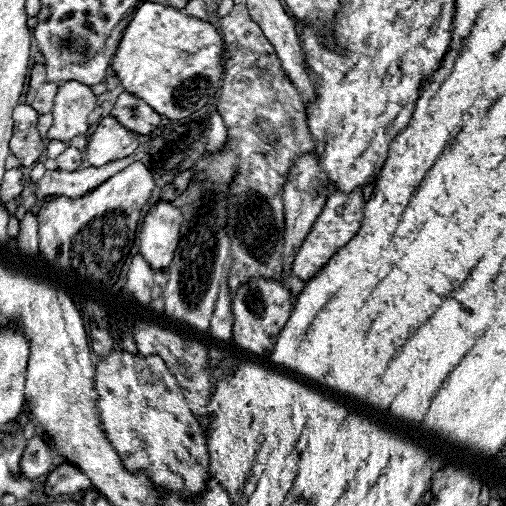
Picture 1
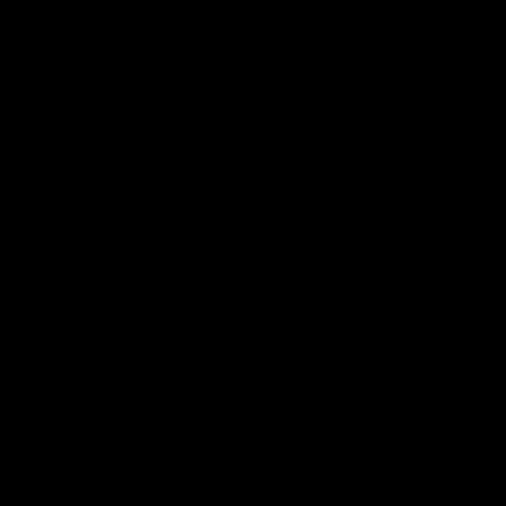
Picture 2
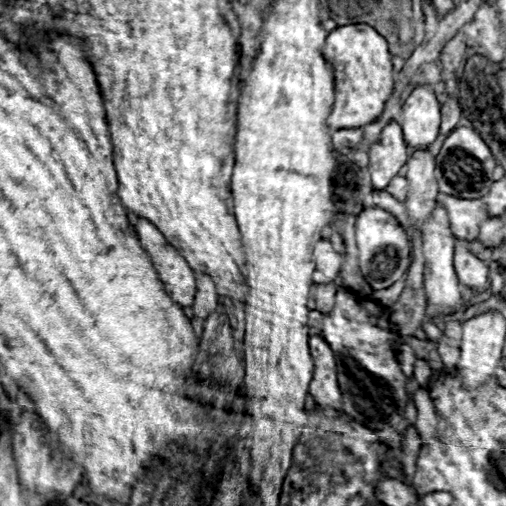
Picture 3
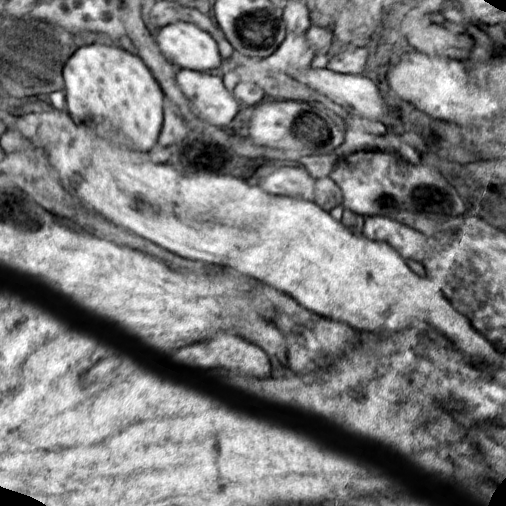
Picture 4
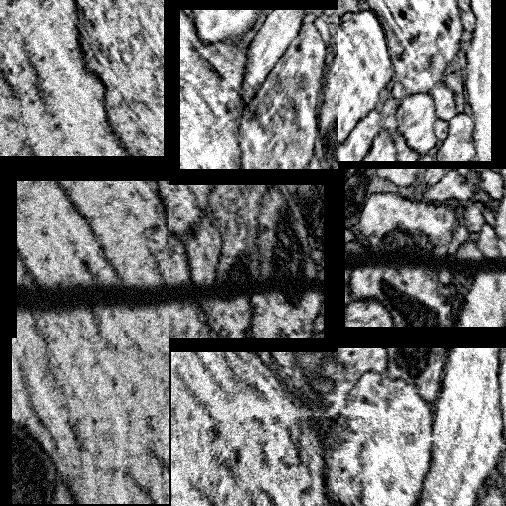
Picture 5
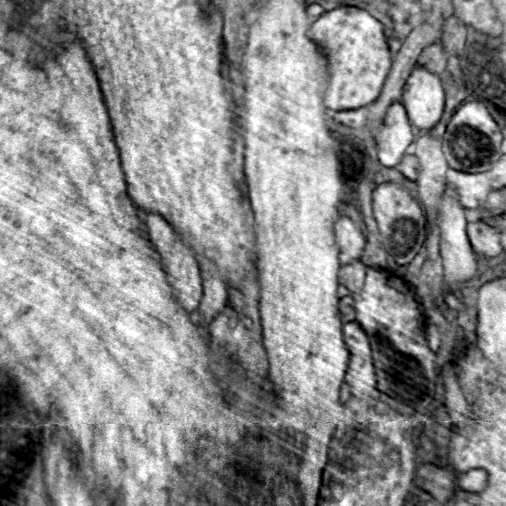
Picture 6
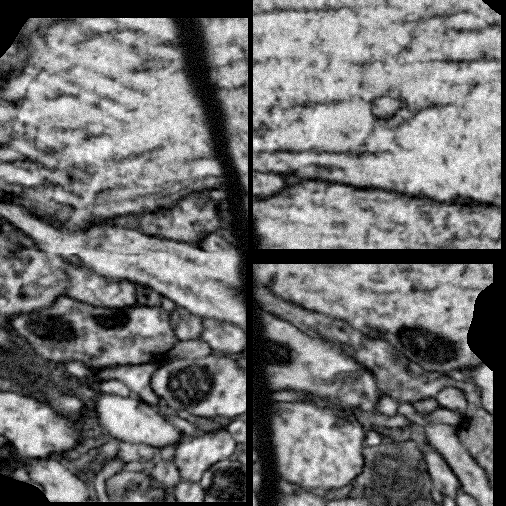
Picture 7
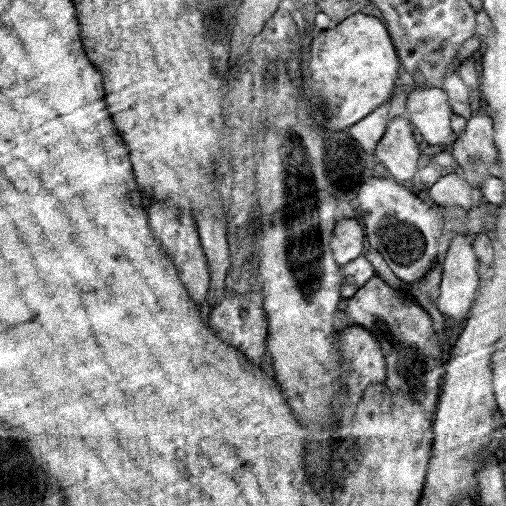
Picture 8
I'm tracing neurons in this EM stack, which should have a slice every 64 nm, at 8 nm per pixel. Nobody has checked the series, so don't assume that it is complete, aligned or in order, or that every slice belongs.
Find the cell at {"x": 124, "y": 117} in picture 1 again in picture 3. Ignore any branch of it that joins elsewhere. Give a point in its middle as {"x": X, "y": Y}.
{"x": 342, "y": 138}

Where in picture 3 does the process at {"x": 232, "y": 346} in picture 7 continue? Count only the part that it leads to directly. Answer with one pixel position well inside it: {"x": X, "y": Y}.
{"x": 328, "y": 266}

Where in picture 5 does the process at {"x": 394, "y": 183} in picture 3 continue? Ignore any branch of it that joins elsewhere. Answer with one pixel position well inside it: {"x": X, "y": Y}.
{"x": 434, "y": 174}

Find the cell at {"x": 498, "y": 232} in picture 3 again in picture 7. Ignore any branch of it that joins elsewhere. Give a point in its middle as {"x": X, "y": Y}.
{"x": 163, "y": 474}

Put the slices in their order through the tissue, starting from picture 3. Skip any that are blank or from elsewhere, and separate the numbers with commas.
3, 6, 4, 7, 8, 5, 1

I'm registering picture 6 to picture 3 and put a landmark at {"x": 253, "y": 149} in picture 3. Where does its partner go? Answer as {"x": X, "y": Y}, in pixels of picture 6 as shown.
{"x": 258, "y": 132}

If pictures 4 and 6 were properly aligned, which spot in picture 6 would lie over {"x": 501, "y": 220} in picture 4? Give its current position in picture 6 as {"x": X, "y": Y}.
{"x": 429, "y": 447}

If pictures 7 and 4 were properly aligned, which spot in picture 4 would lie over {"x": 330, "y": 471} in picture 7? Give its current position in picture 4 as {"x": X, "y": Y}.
{"x": 93, "y": 63}

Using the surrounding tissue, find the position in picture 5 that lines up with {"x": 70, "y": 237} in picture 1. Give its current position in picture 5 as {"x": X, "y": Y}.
{"x": 432, "y": 233}

